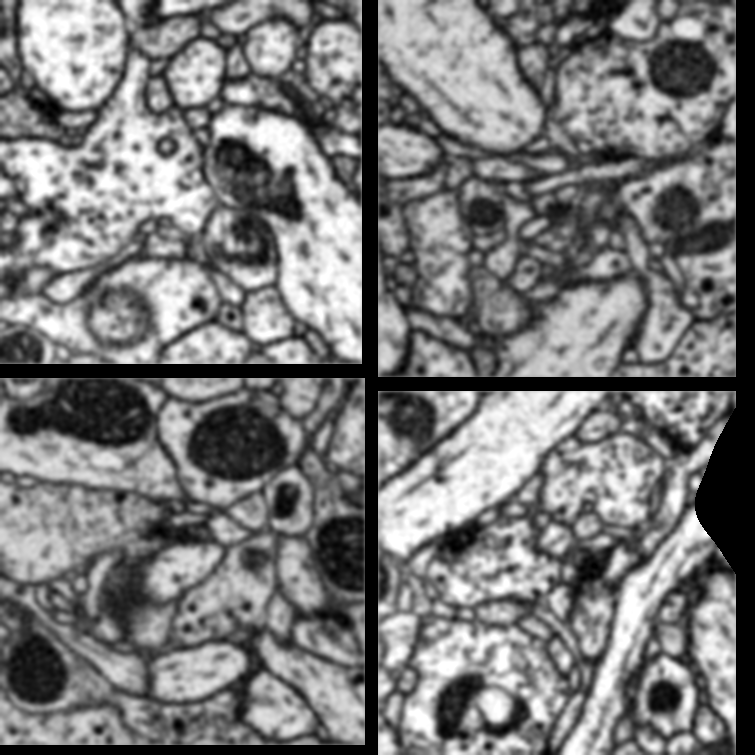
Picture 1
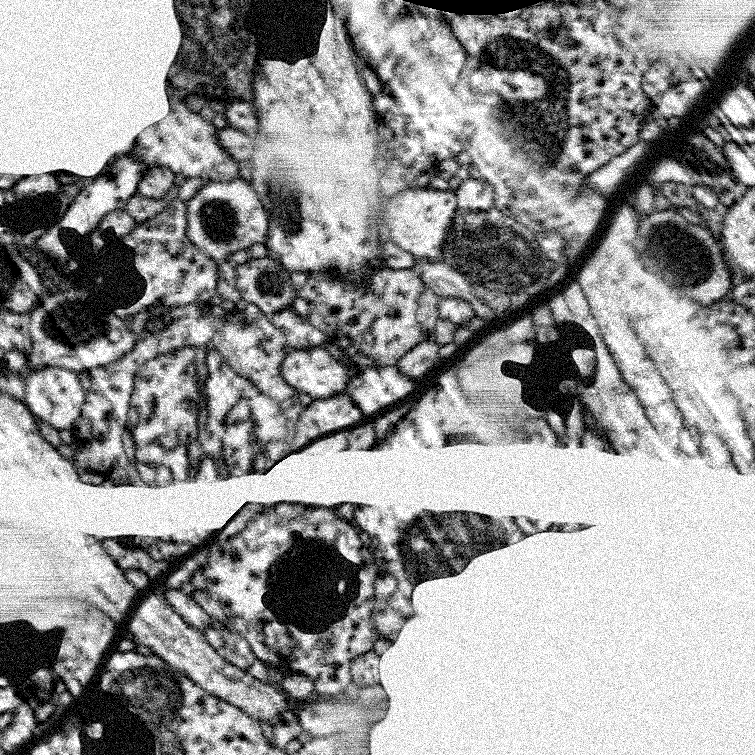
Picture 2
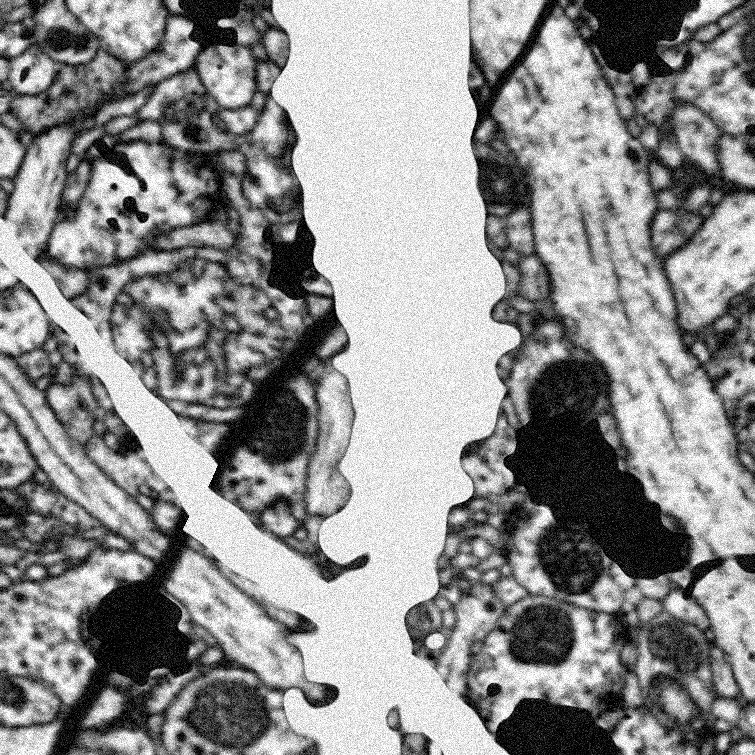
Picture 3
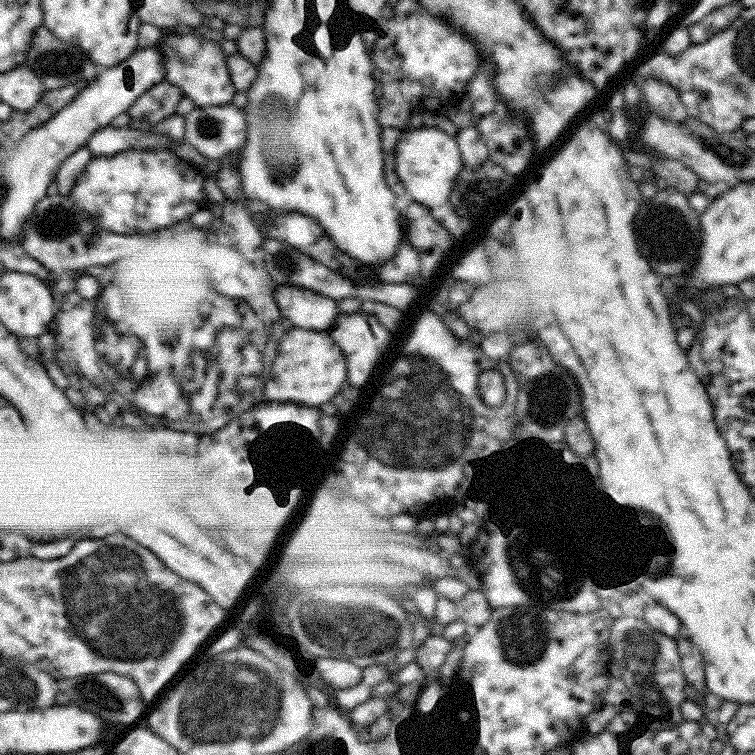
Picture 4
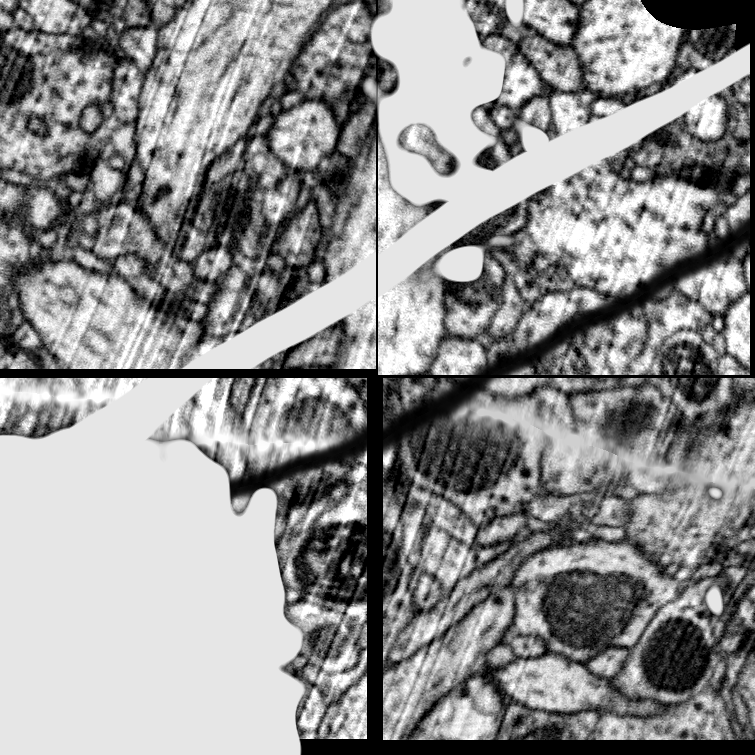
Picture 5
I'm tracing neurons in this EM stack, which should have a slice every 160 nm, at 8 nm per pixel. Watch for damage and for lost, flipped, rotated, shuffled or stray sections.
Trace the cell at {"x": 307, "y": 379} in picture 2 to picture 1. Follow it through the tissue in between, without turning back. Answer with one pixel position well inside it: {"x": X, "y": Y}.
{"x": 266, "y": 319}

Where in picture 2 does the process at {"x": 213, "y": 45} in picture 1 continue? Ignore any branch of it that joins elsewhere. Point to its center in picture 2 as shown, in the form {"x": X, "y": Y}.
{"x": 166, "y": 135}

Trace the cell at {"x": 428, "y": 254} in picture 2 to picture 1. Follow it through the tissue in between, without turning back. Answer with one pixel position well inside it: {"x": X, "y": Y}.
{"x": 397, "y": 152}

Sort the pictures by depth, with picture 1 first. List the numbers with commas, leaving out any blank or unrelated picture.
1, 5, 3, 4, 2

